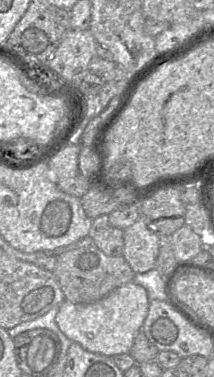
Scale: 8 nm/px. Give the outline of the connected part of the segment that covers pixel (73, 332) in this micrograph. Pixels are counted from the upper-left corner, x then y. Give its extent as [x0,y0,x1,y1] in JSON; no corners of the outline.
[55,282,150,357]

